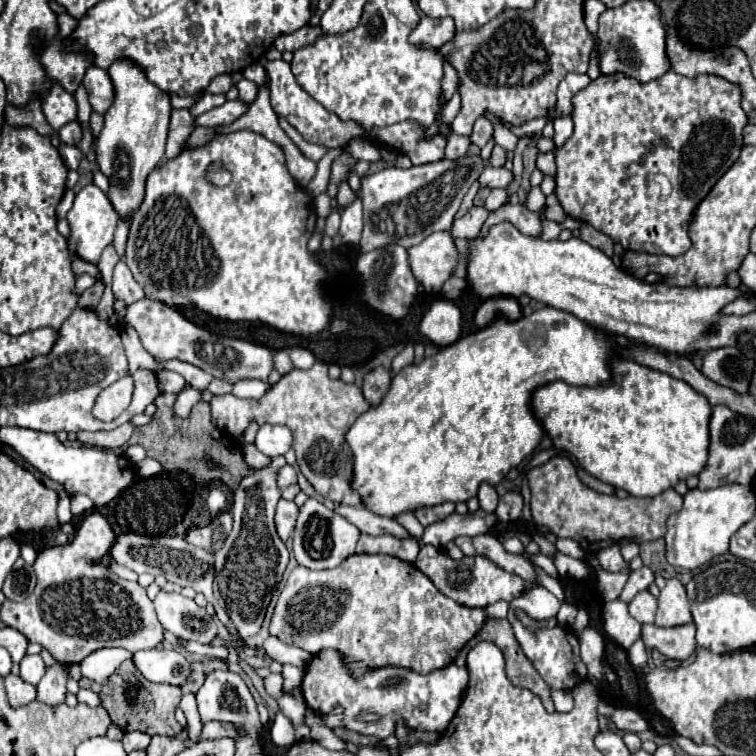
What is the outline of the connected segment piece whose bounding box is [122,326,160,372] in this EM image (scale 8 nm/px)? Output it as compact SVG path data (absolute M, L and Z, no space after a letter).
M130 326L124 328L122 342L124 342L124 350L126 350L126 356L128 356L128 362L130 362L130 370L132 372L136 372L138 368L148 368L152 372L160 372L158 362L140 344L140 338L138 338L136 330L132 330Z

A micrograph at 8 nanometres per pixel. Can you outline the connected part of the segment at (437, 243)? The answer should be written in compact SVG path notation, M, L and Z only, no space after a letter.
M434 232L420 244L408 248L412 274L426 292L438 294L442 284L452 276L458 250L450 232Z

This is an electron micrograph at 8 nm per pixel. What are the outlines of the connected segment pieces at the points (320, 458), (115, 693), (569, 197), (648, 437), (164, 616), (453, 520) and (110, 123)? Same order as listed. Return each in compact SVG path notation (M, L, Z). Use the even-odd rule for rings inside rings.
M316 362L310 370L292 370L280 378L260 400L242 400L232 394L216 396L212 402L212 422L224 430L224 434L238 438L250 420L258 424L282 424L292 430L294 450L300 472L314 486L314 490L338 504L360 506L360 494L352 490L352 450L344 442L344 434L356 422L370 404L364 400L362 390L356 384L332 380L328 366Z
M126 660L114 674L116 686L100 686L92 684L88 678L80 678L80 688L88 688L94 694L102 696L102 706L108 710L112 716L112 722L122 730L122 732L132 732L140 730L146 734L168 734L168 736L178 736L182 732L182 726L174 722L174 710L182 698L180 686L170 686L170 684L152 684L148 682L132 664L132 660Z
M670 70L648 84L640 84L622 74L600 76L572 98L574 132L556 150L558 172L554 194L560 206L572 218L588 222L614 242L620 242L624 250L666 256L684 254L692 246L688 222L692 220L694 208L738 160L744 146L742 130L748 118L740 102L740 86L720 76L686 78ZM656 174L664 174L672 182L672 194L666 200L660 200L660 186L654 182Z
M612 360L610 386L570 386L566 382L552 382L540 386L532 396L532 408L540 418L544 430L550 434L556 448L572 452L580 466L594 478L626 490L630 496L656 496L674 488L678 480L696 476L708 462L708 424L712 416L710 402L688 386L684 380L672 378L666 372L652 370L632 360Z
M160 590L154 598L154 606L164 630L200 644L208 644L216 638L216 618L208 616L208 612L200 608L194 600L184 598L182 594ZM196 620L200 624L196 624Z
M476 510L476 512L464 514L464 516L454 512L448 518L426 526L420 542L422 544L432 544L436 548L444 548L450 540L454 540L458 536L486 534L494 524L496 524L496 516L488 514L484 510Z
M118 60L108 68L116 88L116 98L104 114L104 128L96 138L98 168L108 178L108 200L120 218L132 218L144 200L144 182L154 166L164 158L168 124L170 124L170 98L158 86L148 82L146 74L130 60Z

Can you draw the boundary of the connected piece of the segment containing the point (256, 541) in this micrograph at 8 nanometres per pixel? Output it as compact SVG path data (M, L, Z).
M274 458L268 468L256 470L240 482L238 490L234 492L234 502L230 510L234 518L234 528L228 534L222 550L214 554L214 586L218 592L214 592L214 596L226 610L242 638L250 638L262 628L270 598L288 566L288 548L278 538L274 528L274 510L280 500L276 470L284 464L284 458Z

